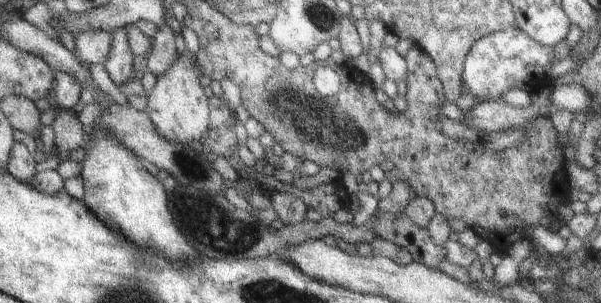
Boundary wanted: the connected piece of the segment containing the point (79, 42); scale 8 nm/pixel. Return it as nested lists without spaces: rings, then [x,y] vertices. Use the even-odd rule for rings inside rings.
[[[86,29],[78,33],[74,39],[74,55],[82,61],[93,66],[104,63],[112,47],[110,33],[99,29]]]

